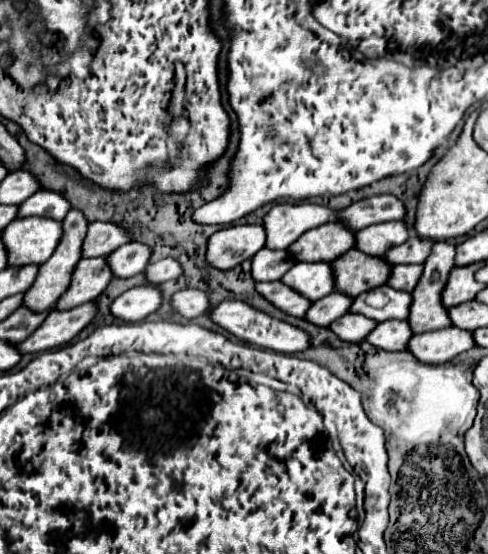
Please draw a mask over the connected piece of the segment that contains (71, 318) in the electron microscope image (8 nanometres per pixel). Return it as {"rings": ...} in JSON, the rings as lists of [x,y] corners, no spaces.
{"rings":[[[94,302],[64,312],[50,310],[46,320],[26,340],[16,344],[16,350],[20,354],[34,354],[68,344],[86,324],[90,324],[94,314],[96,314]]]}

